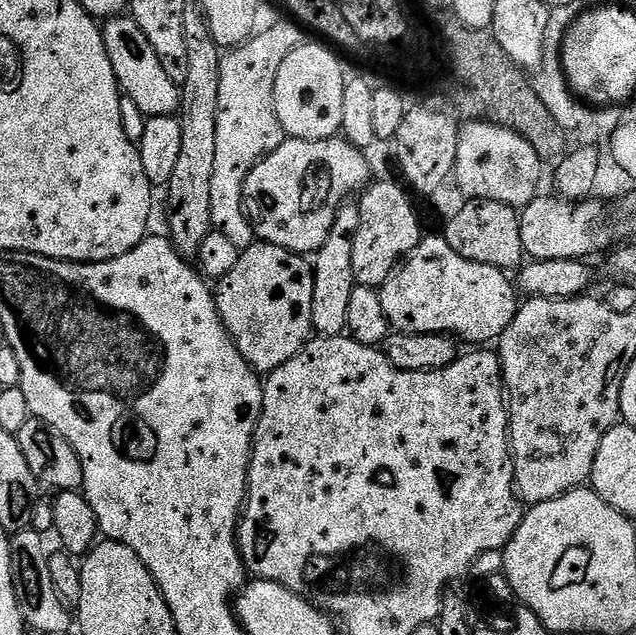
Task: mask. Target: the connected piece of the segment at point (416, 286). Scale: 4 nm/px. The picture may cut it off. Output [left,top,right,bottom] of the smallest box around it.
[379,234,519,345]

